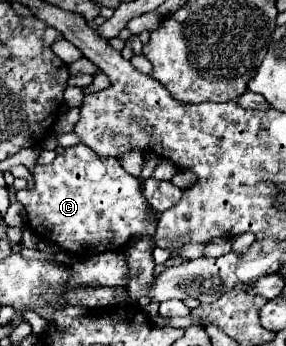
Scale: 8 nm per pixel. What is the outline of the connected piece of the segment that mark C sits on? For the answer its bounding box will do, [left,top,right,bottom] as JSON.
[16,145,156,257]

